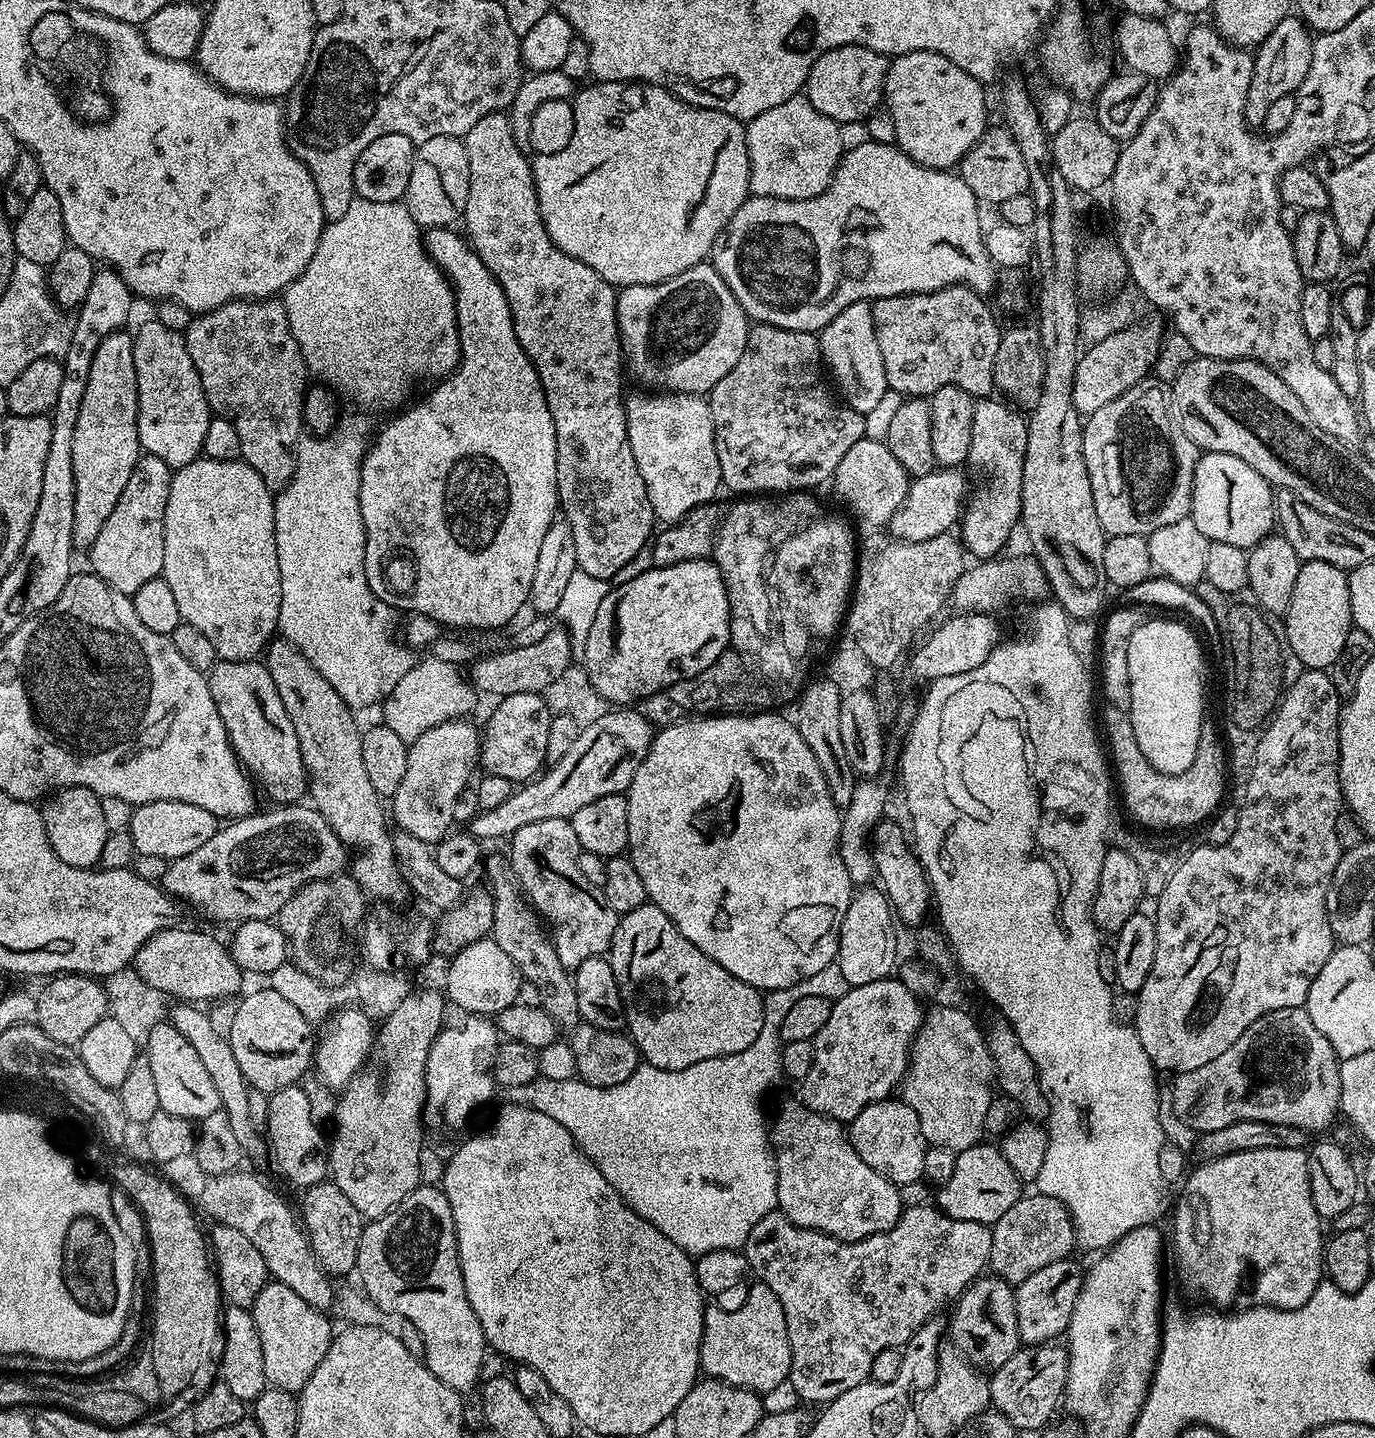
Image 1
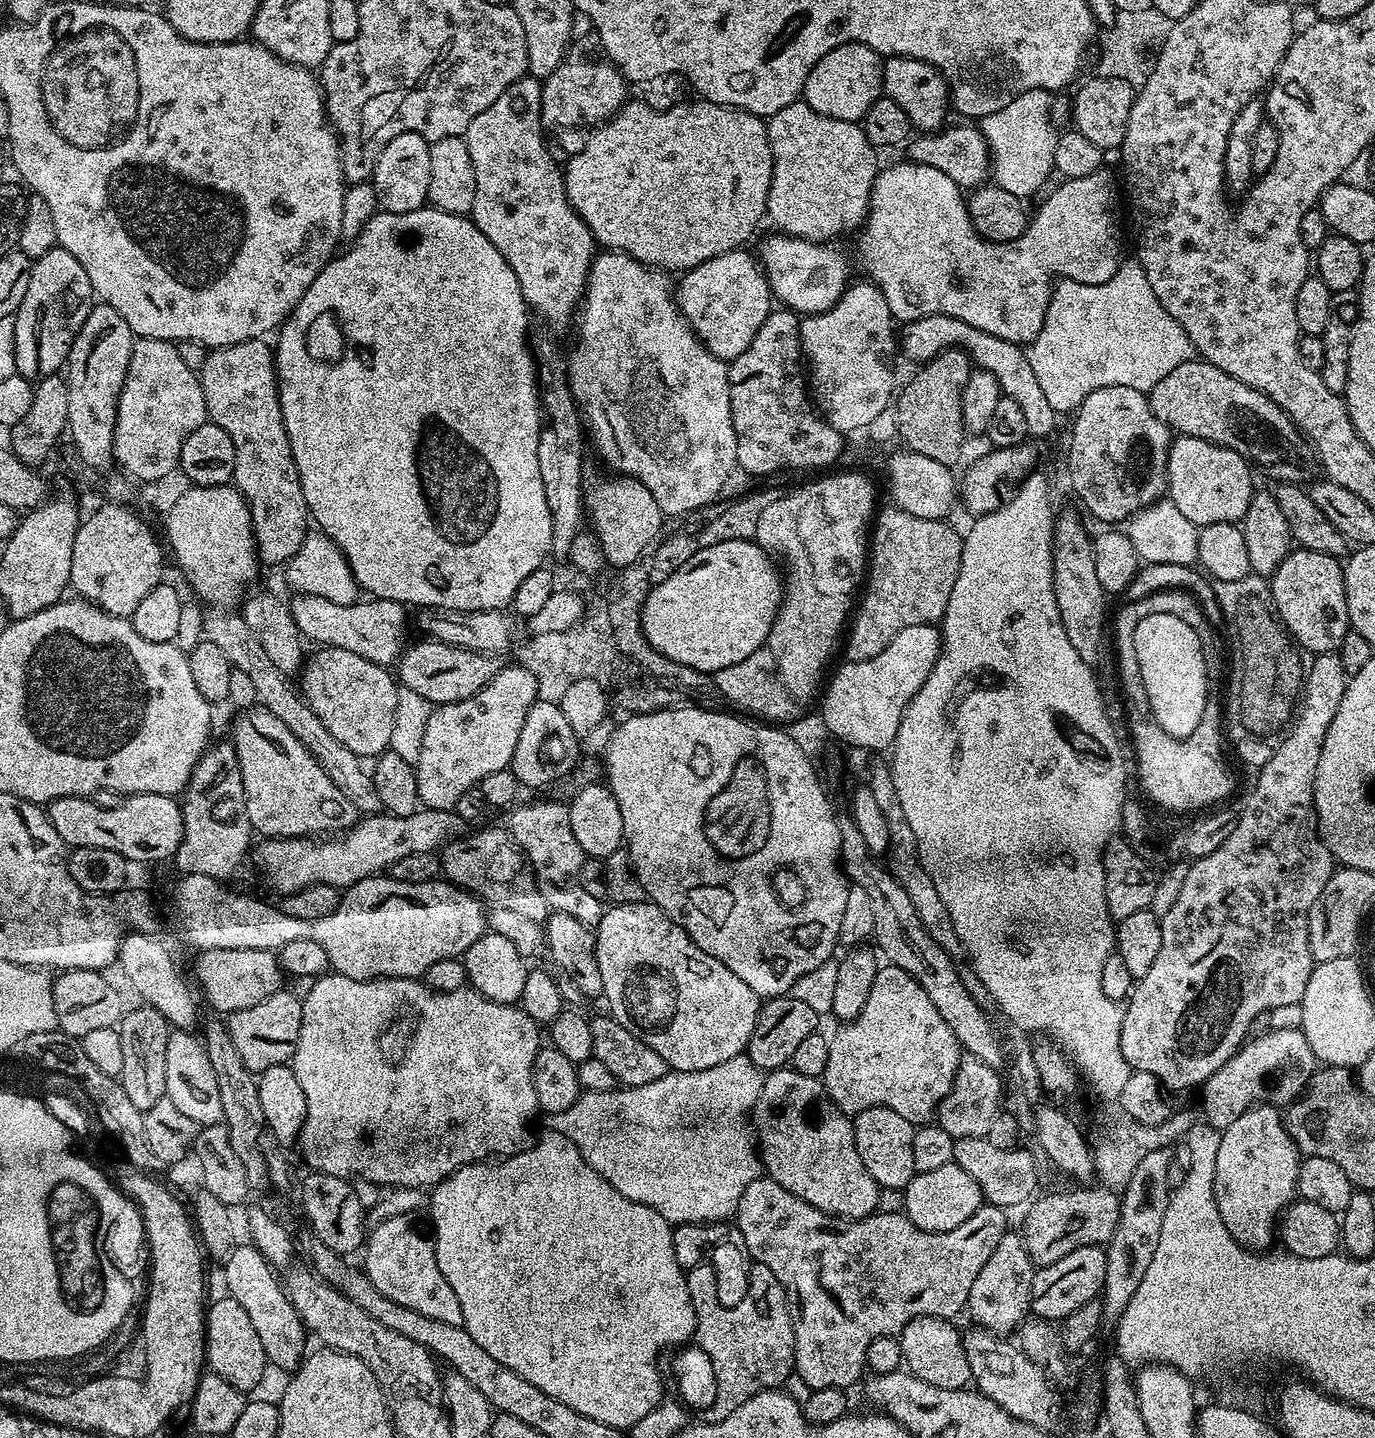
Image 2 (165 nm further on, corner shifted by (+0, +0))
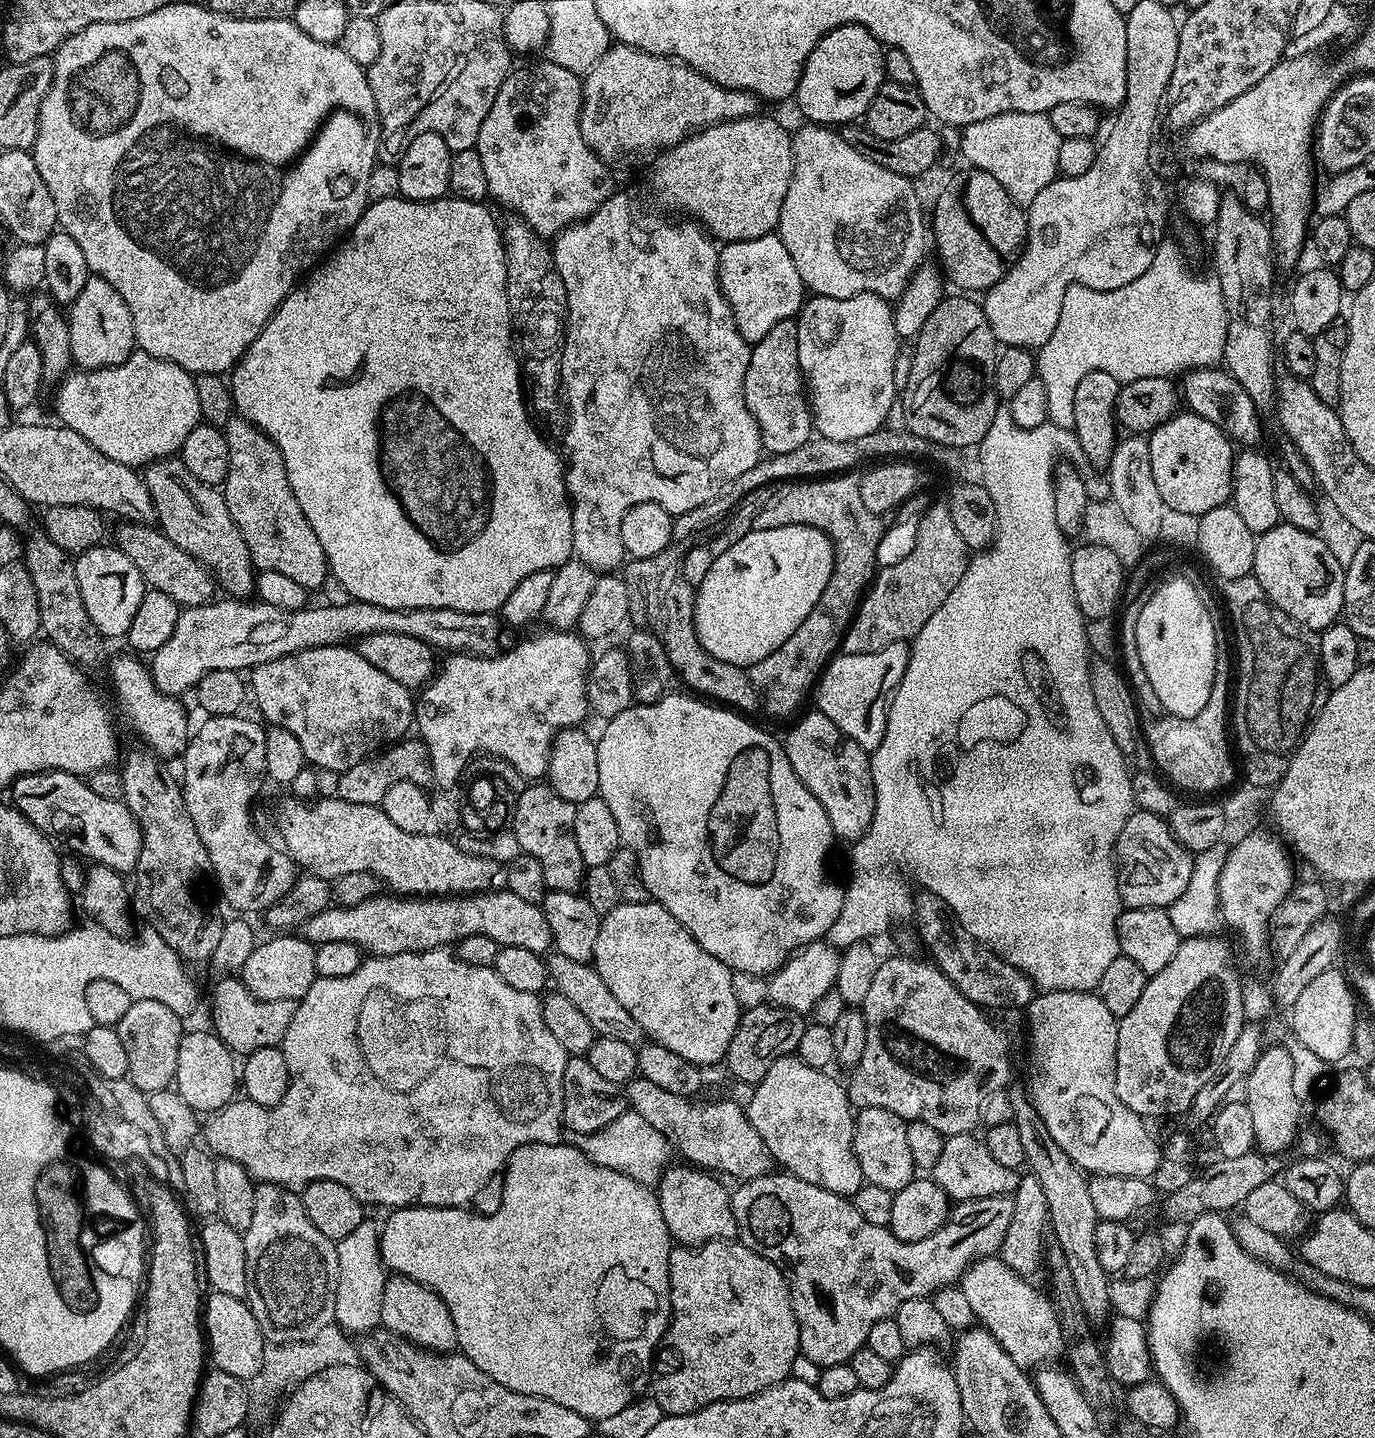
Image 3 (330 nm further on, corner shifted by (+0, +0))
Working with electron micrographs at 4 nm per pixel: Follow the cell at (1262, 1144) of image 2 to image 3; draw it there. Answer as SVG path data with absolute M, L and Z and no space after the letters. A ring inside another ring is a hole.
M1276 1044L1265 1047L1250 1070L1246 1081L1248 1095L1246 1101L1254 1118L1255 1147L1267 1154L1284 1154L1288 1147L1298 1140L1300 1125L1301 1097L1294 1090L1294 1058L1291 1047Z

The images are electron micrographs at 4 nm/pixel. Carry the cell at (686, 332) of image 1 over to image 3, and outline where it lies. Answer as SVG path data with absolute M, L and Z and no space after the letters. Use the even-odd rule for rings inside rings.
M769 234L749 240L729 240L719 249L718 278L720 289L732 307L738 334L749 346L757 344L778 322L793 319L804 307L806 289L790 258L790 250L779 235Z

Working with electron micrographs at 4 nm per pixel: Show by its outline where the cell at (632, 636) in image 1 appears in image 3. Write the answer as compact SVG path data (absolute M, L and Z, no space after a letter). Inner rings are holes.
M778 526L754 528L728 550L712 560L705 577L694 588L692 621L698 642L706 654L714 654L727 664L750 666L770 657L805 622L810 610L822 597L834 570L835 550L832 539L814 526Z

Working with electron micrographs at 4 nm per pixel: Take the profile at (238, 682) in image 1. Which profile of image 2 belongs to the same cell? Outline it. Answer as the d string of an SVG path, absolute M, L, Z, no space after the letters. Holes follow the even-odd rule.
M263 706L250 707L241 711L238 716L240 717L232 724L230 742L238 754L246 814L252 824L253 833L264 838L319 837L321 834L343 833L357 823L358 813L353 803L342 795L342 791L330 780L306 745L290 732L289 726Z

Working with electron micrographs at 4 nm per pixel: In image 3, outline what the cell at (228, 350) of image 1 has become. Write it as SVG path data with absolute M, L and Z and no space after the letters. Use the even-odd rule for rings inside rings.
M243 418L229 420L222 431L230 446L230 466L222 485L226 510L246 538L253 565L262 571L286 574L307 590L323 589L330 576L328 559L318 534L298 506L298 498L294 498L294 490L290 490L286 462L282 462L278 446L261 428Z

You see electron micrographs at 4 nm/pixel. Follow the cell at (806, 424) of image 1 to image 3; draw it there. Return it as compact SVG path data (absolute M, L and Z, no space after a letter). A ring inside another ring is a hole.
M795 319L778 322L757 344L751 345L750 366L746 366L744 397L758 422L760 442L765 453L777 456L802 446L814 434L812 409L806 395L804 376L798 362L798 326Z

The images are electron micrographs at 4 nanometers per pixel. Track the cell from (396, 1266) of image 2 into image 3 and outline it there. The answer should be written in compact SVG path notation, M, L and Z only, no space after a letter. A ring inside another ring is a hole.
M398 1275L386 1280L380 1323L391 1335L400 1336L418 1348L441 1354L457 1351L454 1318L450 1318L446 1302L442 1302L438 1293L431 1292L421 1284L415 1284L413 1280L406 1280Z

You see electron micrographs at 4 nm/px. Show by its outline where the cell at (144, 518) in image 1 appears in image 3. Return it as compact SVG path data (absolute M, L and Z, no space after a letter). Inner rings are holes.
M115 546L104 547L88 548L75 557L78 587L82 592L82 600L85 602L90 621L100 635L104 638L124 638L130 630L130 622L134 622L134 614L142 602L146 585L142 574L138 574L138 566L130 562L125 552Z

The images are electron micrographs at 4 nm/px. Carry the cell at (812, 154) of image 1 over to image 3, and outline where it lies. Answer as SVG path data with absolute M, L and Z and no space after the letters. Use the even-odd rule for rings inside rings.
M811 122L803 125L792 136L792 177L790 186L786 190L786 198L782 202L778 235L780 241L790 250L790 258L794 258L794 266L798 266L798 274L802 278L805 289L812 296L825 296L826 298L854 298L854 294L878 294L883 300L895 302L908 288L908 281L921 267L924 256L924 236L926 240L926 208L920 205L920 196L911 179L902 174L894 174L894 170L886 170L886 166L878 166L878 162L870 162L866 154L858 154L850 142L844 140L839 131L831 127Z

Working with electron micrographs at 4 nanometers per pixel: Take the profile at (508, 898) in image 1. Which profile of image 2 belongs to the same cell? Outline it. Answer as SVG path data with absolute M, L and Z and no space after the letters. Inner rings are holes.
M505 827L484 828L476 834L471 835L469 833L457 840L449 841L444 845L439 857L443 875L449 883L468 890L473 895L479 896L483 901L490 903L493 907L511 910L522 914L523 917L539 922L548 918L550 914L549 906L545 899L542 898L541 891L538 890L536 877L528 865L527 857L513 843Z

